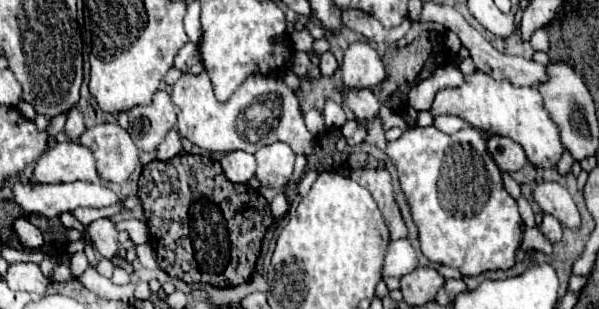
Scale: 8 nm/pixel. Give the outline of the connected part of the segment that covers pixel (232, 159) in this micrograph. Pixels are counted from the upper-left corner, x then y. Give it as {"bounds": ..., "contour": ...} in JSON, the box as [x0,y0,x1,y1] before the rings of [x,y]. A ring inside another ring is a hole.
{"bounds":[220,151,256,183],"contour":[[[230,151],[220,159],[222,171],[232,183],[248,183],[256,171],[254,155],[246,151]]]}

